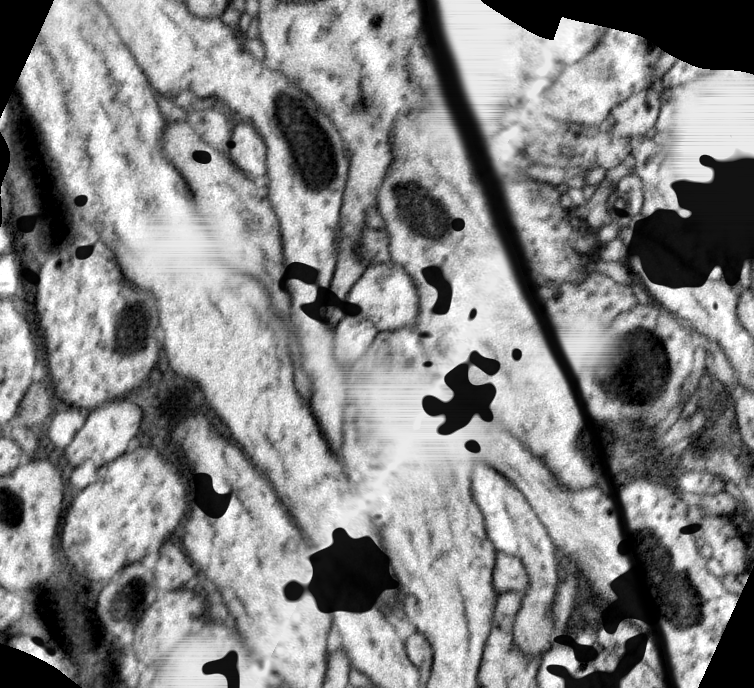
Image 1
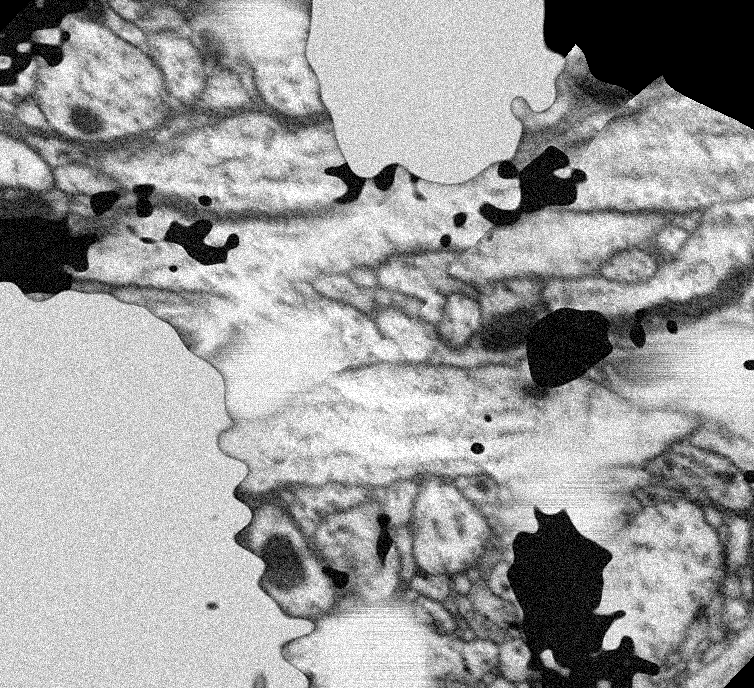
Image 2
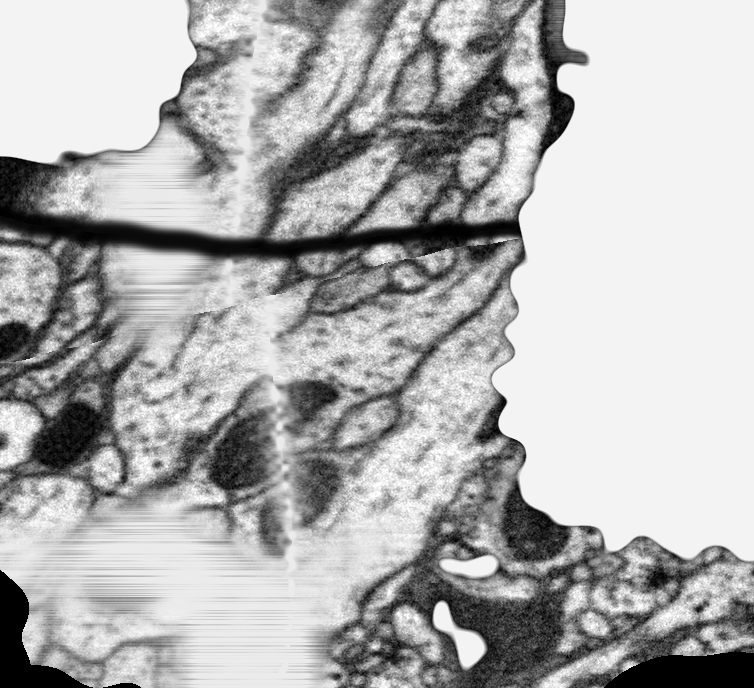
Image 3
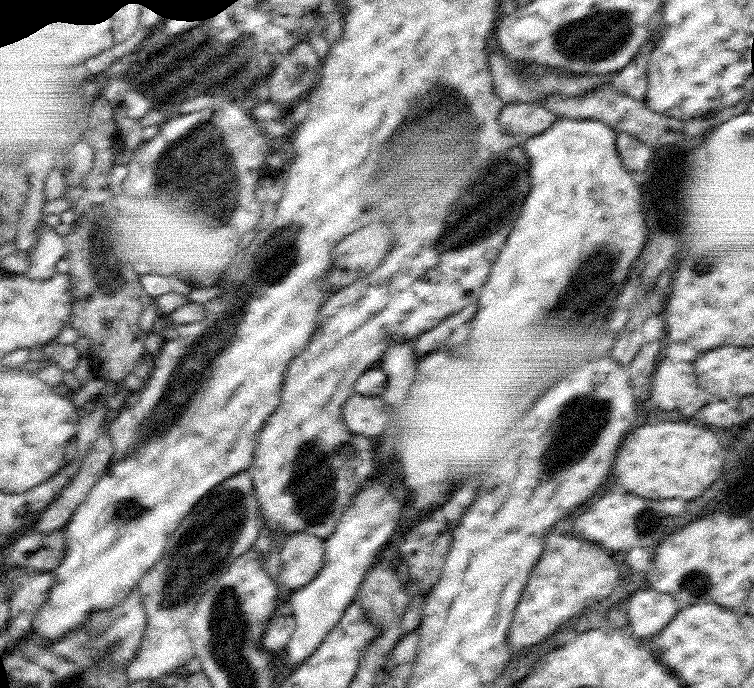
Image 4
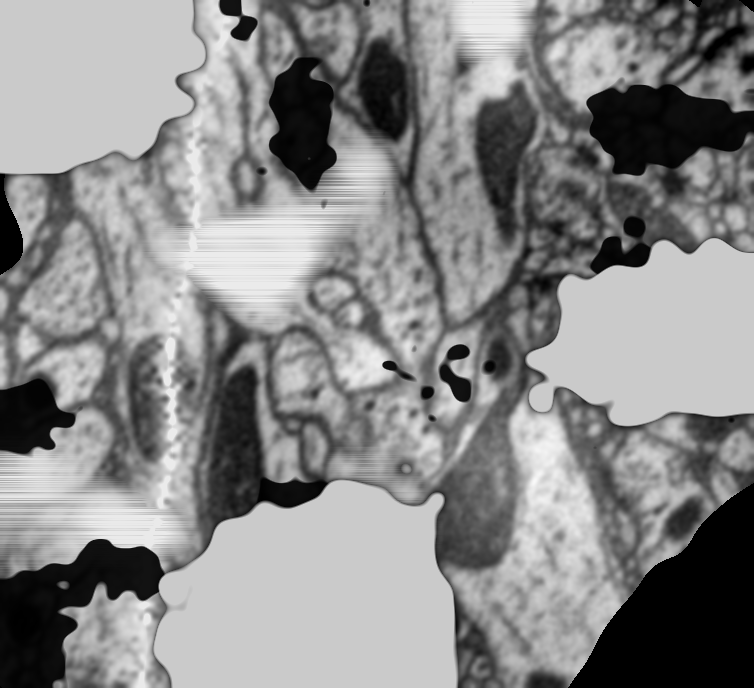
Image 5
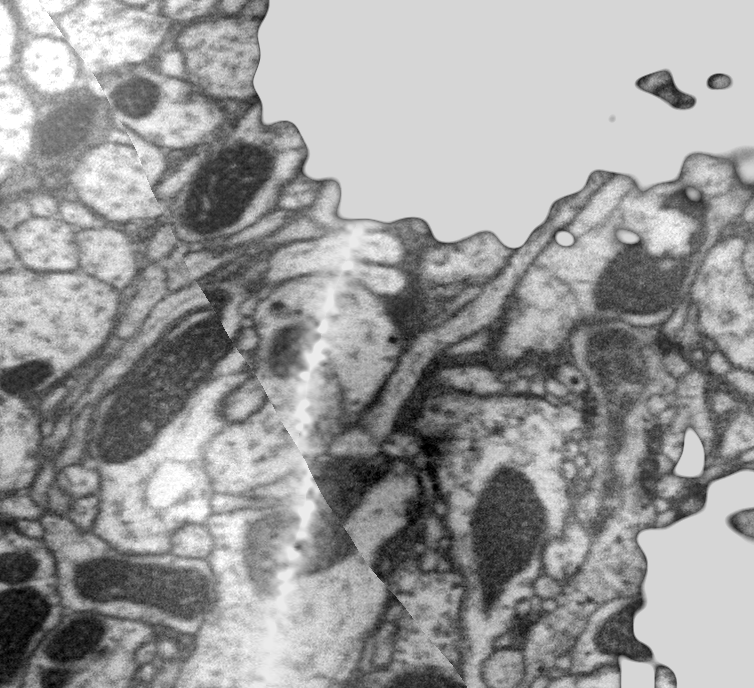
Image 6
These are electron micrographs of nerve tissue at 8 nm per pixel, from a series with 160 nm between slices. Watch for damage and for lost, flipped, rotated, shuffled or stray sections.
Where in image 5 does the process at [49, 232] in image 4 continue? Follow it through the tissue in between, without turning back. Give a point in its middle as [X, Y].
[696, 165]

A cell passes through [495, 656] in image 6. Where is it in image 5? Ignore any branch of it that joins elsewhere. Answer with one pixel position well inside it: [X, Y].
[740, 450]

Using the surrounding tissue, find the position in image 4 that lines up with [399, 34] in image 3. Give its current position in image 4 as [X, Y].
[407, 665]

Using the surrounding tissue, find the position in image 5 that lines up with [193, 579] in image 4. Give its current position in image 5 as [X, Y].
[376, 54]

